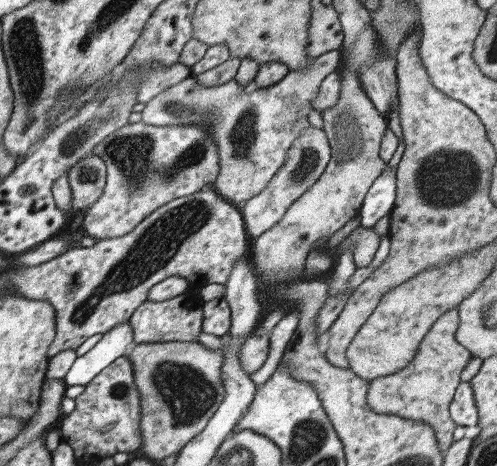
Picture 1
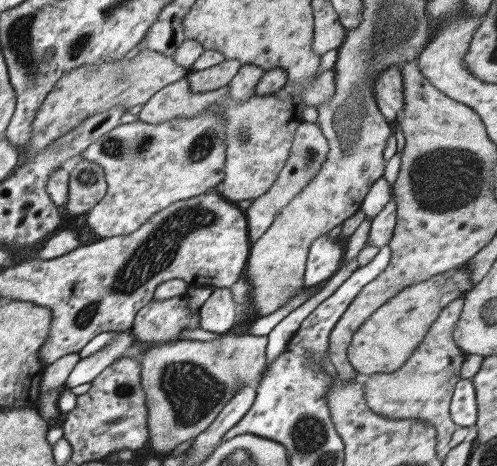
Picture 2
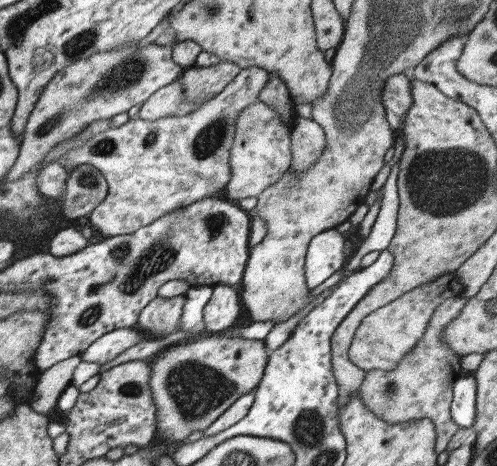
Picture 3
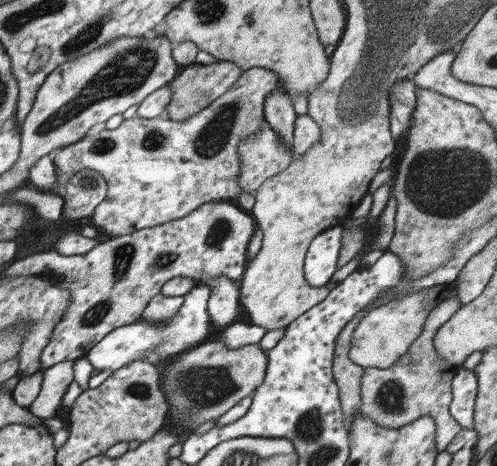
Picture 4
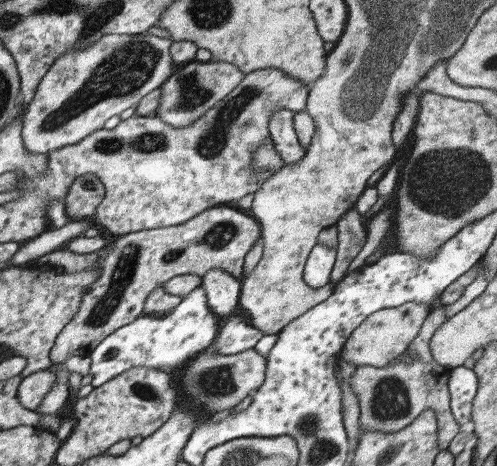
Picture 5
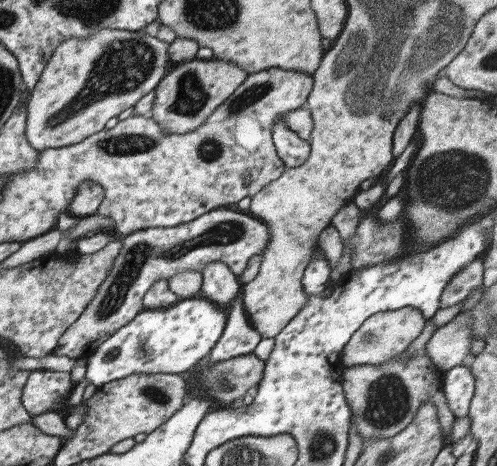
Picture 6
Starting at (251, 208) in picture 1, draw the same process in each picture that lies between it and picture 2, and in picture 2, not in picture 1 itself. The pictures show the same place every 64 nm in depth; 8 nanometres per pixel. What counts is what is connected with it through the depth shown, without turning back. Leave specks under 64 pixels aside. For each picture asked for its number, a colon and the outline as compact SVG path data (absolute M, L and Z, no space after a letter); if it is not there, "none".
2: M303 122L295 130L295 136L293 136L293 142L291 142L291 152L285 160L285 166L277 174L277 180L271 184L271 188L265 194L255 198L247 210L243 210L245 220L247 220L249 244L257 242L257 238L263 236L263 232L267 232L267 228L273 224L279 210L285 208L313 180L313 176L317 176L317 172L323 168L323 164L327 160L327 154L329 154L329 142L327 142L325 134L321 132L321 128L317 126L317 122L315 124L313 122Z

